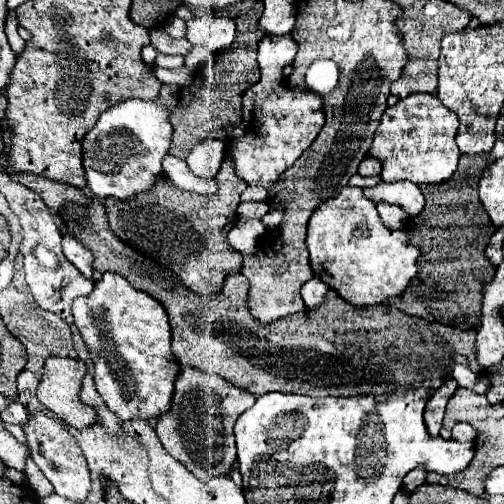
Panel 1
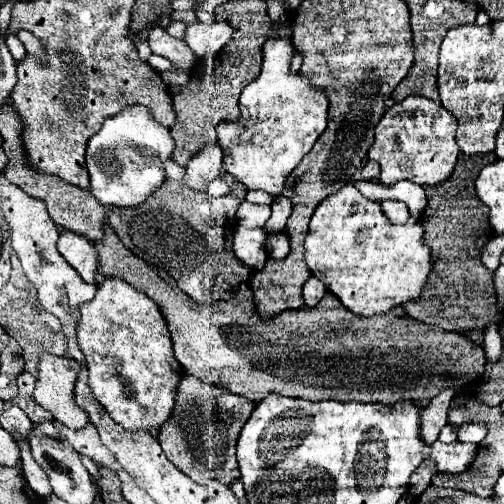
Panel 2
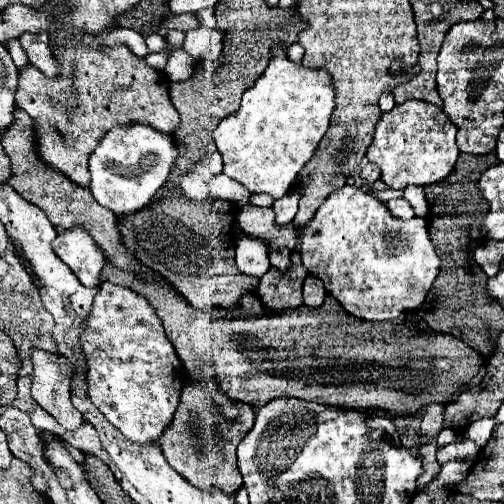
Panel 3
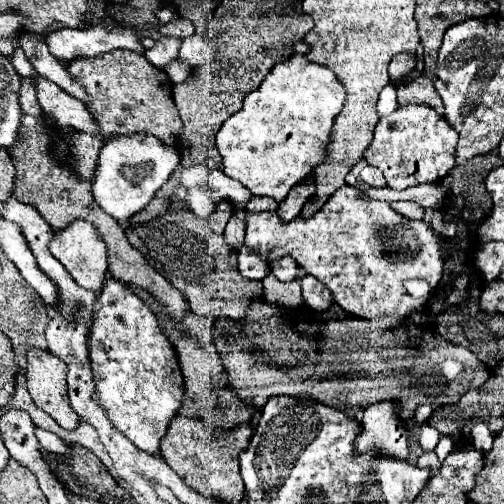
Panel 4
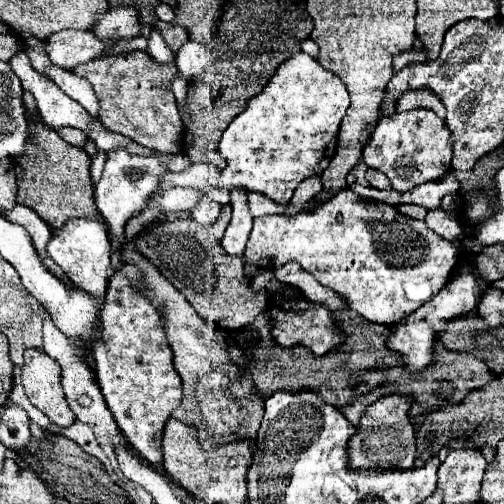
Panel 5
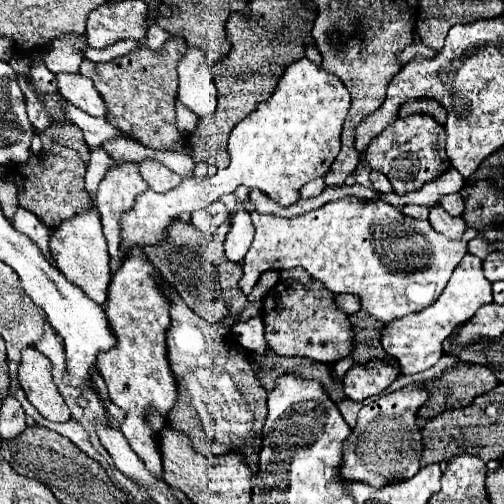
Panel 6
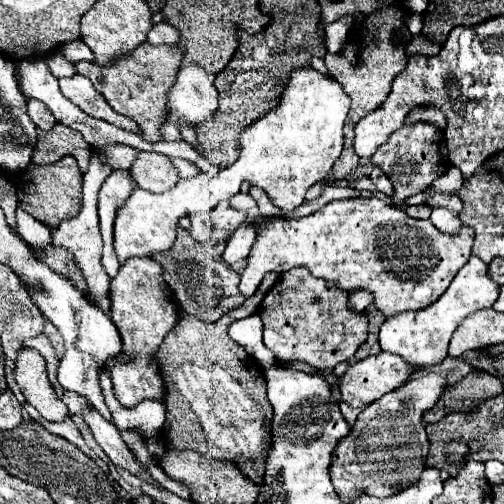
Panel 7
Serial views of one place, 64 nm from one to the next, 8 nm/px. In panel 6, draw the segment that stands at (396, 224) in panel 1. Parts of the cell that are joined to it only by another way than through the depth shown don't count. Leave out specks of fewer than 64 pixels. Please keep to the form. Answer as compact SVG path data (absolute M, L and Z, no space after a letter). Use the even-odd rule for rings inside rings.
M404 206L404 208L402 208L402 212L404 212L406 216L410 216L410 218L426 220L426 218L428 218L430 208L426 208L426 206Z

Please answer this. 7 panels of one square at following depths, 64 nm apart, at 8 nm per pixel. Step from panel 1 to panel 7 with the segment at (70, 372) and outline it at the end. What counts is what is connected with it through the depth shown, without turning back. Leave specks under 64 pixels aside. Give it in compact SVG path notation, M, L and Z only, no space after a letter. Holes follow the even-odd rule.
M22 348L16 360L14 374L26 402L32 404L46 420L60 422L68 416L68 408L64 408L64 402L56 396L48 380L46 360L42 360L40 352Z

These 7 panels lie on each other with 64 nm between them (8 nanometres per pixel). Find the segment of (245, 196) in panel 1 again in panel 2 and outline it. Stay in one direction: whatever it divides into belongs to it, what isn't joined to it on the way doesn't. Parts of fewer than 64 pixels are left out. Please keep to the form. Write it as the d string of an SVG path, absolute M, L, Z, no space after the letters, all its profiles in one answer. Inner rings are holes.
M248 190L246 192L246 200L248 202L254 202L254 204L272 204L272 196L268 196L268 194L264 194L262 190Z

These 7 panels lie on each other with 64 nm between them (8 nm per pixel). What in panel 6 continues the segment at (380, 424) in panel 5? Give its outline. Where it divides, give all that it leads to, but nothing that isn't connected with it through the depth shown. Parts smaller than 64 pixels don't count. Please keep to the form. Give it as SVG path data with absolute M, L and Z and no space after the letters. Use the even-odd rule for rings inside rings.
M424 382L408 384L396 392L380 396L358 412L358 424L344 440L344 460L340 466L344 480L362 480L384 486L386 480L410 478L420 470L422 434L416 424L416 410L428 400Z

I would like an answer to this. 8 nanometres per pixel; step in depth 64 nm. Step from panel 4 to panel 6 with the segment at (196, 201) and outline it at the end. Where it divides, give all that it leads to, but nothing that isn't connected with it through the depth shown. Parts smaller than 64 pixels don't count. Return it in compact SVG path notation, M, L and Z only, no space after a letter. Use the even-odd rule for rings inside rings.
M216 200L216 202L212 202L208 208L194 212L194 214L192 214L192 224L210 238L210 236L216 234L216 228L218 228L228 216L230 216L228 208L226 208L220 200Z

